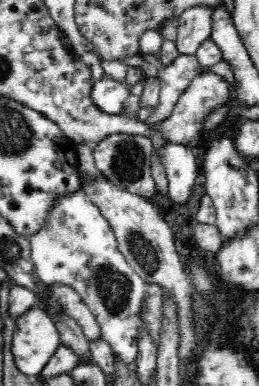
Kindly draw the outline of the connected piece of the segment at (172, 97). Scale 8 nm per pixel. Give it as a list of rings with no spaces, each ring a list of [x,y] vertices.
[[[180,54],[171,64],[159,70],[160,100],[154,113],[147,118],[149,125],[167,119],[181,94],[189,87],[195,76],[201,74],[196,55]]]

